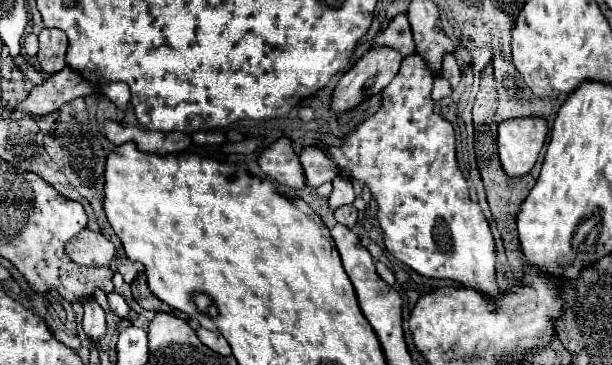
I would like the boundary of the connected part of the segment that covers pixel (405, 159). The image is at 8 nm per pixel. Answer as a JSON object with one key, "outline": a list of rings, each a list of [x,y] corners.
{"outline":[[[407,56],[395,78],[382,92],[381,110],[361,122],[357,130],[345,138],[341,148],[327,146],[327,152],[339,164],[343,176],[355,176],[371,188],[371,194],[377,200],[377,220],[383,230],[385,248],[397,260],[425,278],[451,280],[459,288],[471,288],[497,302],[503,290],[497,284],[495,240],[481,208],[469,198],[467,182],[455,160],[453,126],[433,112],[431,88],[433,76],[429,68],[423,66],[421,56]]]}

